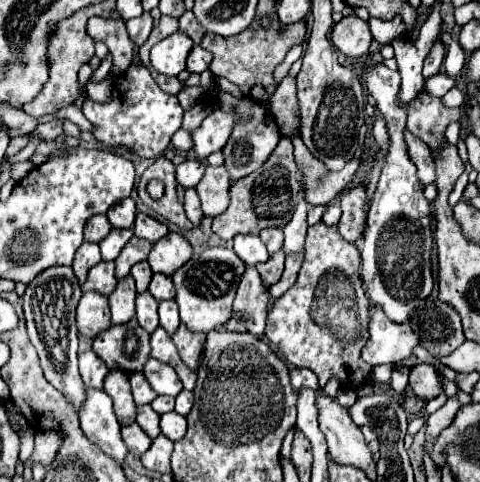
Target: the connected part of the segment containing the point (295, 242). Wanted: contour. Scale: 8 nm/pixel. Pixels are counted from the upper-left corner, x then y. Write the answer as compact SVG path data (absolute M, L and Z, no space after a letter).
M301 201L295 209L293 219L285 225L285 253L289 251L299 251L305 245L305 233L307 233L307 203Z

